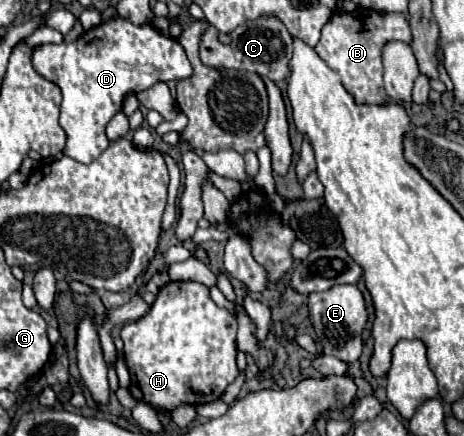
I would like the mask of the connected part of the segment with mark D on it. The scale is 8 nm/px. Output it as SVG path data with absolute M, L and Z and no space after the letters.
M111 18L105 24L99 24L97 28L87 30L79 40L71 44L41 44L33 48L31 62L37 74L41 74L45 80L57 84L63 92L61 102L61 118L59 124L67 134L67 144L63 148L65 156L71 156L73 160L79 160L81 164L89 164L101 156L101 152L109 146L109 140L105 136L107 122L121 110L123 98L133 92L147 90L155 82L169 82L169 80L181 80L191 76L191 64L179 46L175 38L163 36L159 30L155 30L151 24L133 26L129 20L123 18Z

